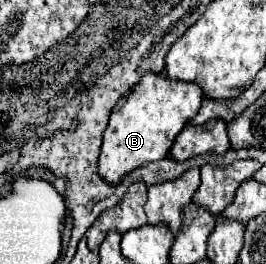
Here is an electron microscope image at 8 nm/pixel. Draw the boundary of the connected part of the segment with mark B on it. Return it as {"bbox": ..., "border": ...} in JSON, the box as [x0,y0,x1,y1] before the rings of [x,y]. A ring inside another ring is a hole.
{"bbox":[99,74,203,186],"border":[[[147,74],[139,80],[139,84],[135,84],[135,88],[123,96],[111,110],[109,116],[109,124],[103,132],[103,146],[101,146],[101,156],[99,156],[99,176],[111,184],[117,186],[131,170],[145,166],[147,162],[157,162],[161,158],[165,158],[169,154],[169,148],[173,146],[175,136],[183,130],[183,126],[197,114],[199,106],[201,106],[203,94],[199,90],[199,86],[191,84],[191,82],[181,82],[181,80],[171,80],[163,74]]]}

